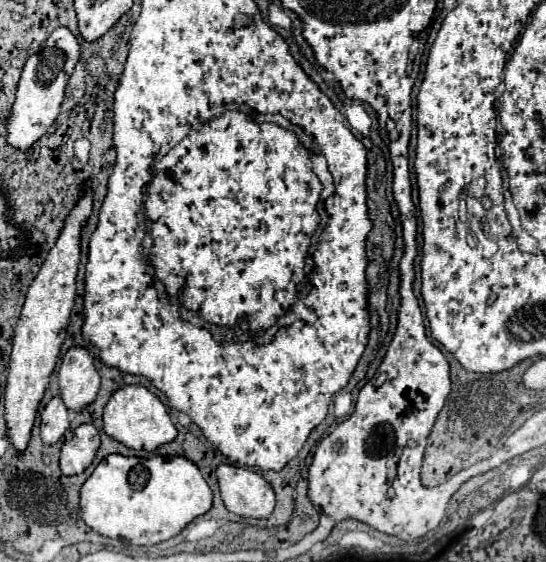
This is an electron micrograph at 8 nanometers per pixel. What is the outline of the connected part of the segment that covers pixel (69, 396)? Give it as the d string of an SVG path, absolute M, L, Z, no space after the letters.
M71 348L59 368L59 392L67 410L81 412L99 392L99 374L85 348Z

